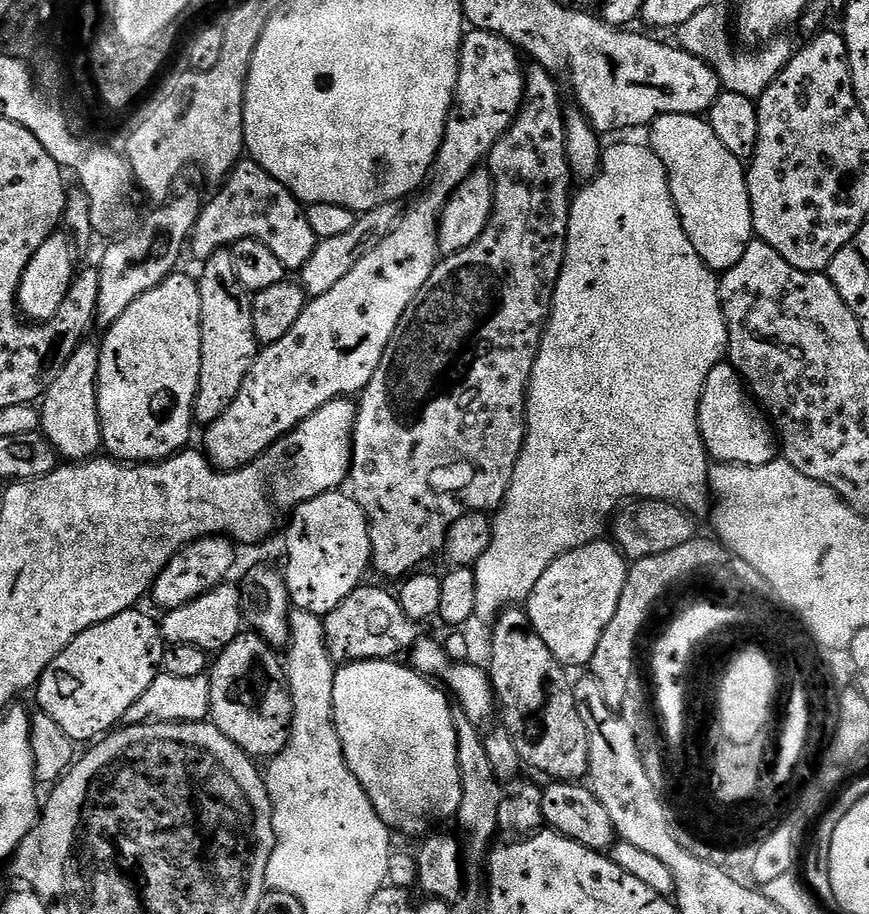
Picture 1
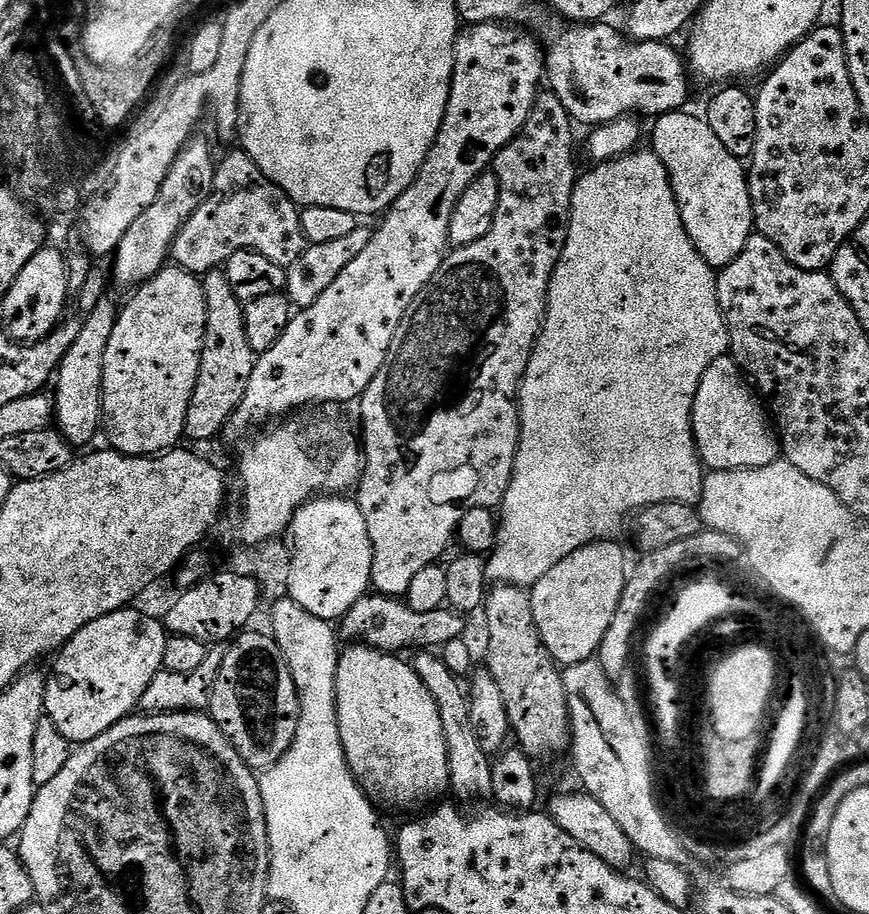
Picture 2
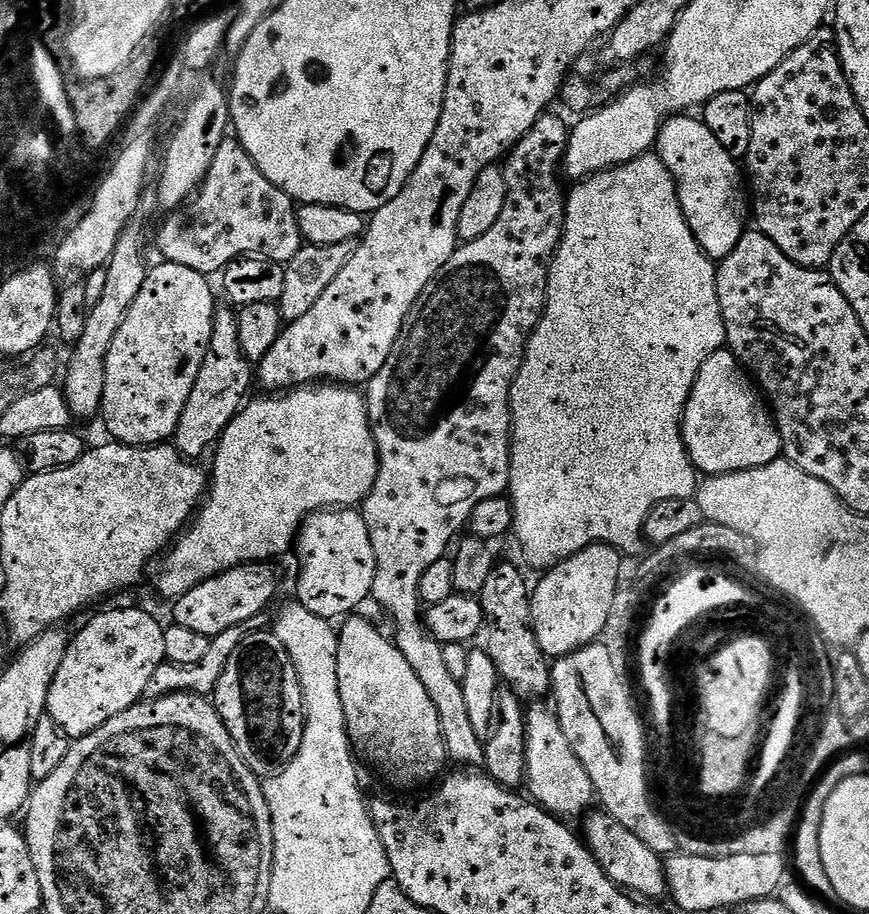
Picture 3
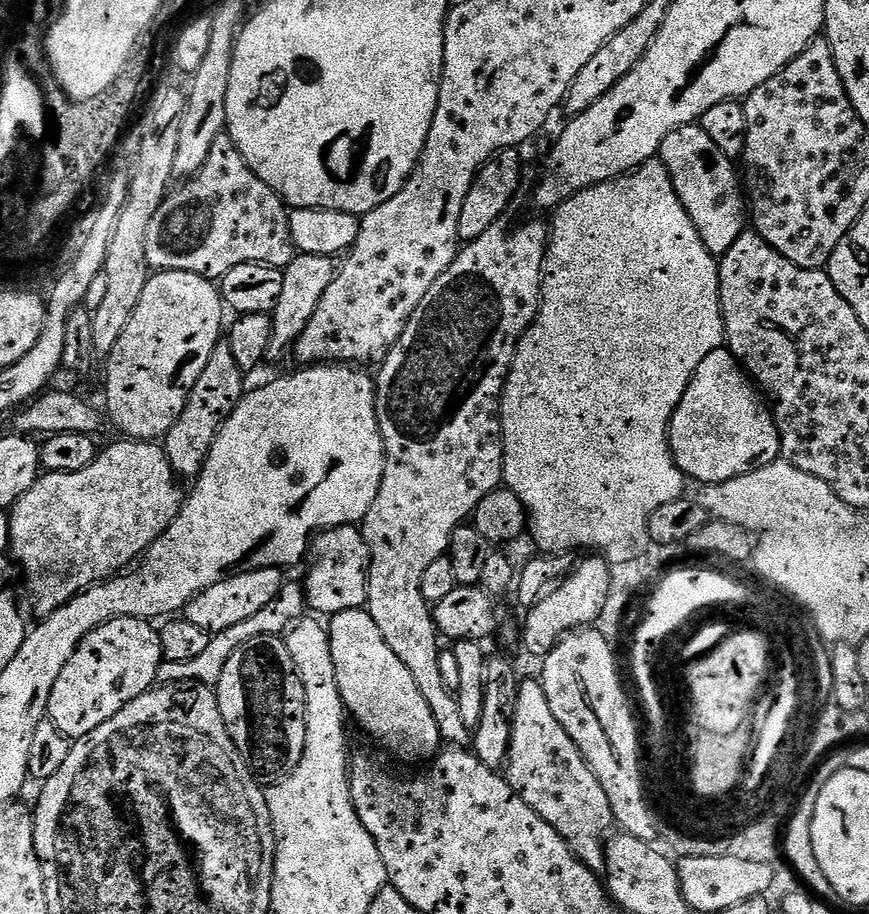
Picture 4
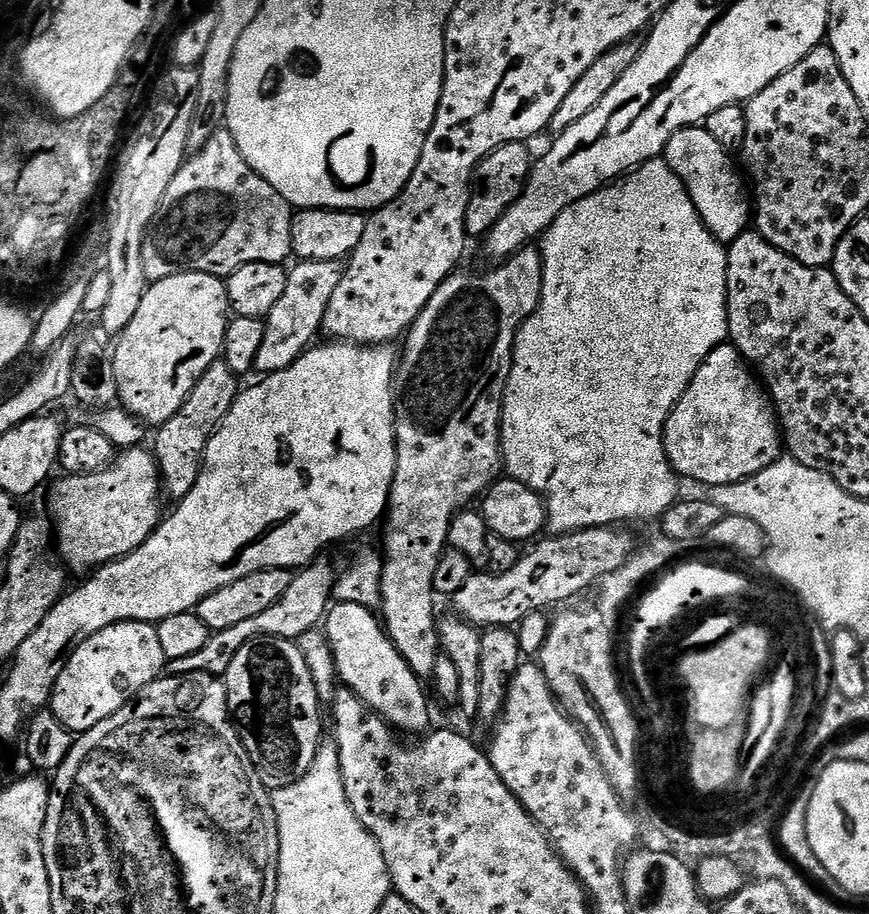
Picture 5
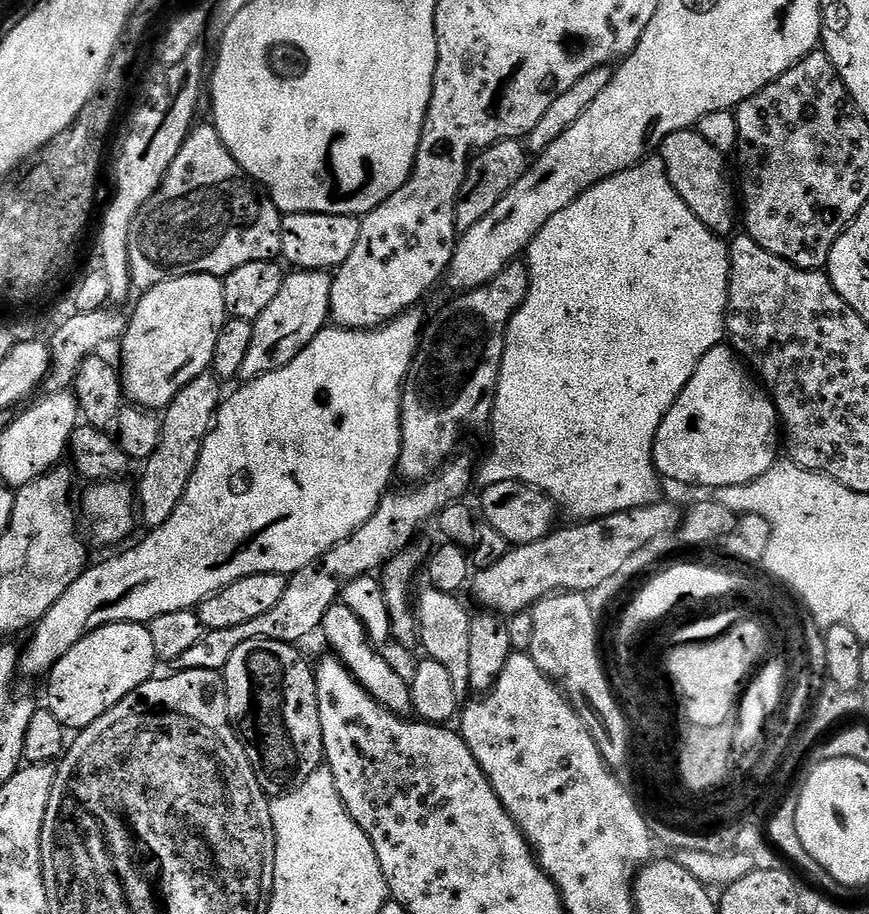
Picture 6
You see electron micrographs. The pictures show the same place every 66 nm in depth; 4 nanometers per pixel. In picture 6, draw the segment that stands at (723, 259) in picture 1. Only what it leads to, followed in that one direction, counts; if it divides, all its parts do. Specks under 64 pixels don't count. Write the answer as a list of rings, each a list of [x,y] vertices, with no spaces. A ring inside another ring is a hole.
[[[685,130],[675,132],[666,137],[660,143],[658,149],[659,159],[664,161],[664,168],[668,171],[672,185],[678,190],[678,194],[686,202],[686,206],[690,206],[690,210],[694,210],[694,214],[699,220],[712,232],[717,234],[725,234],[731,230],[735,224],[738,224],[738,192],[732,189],[732,180],[728,177],[728,168],[724,165],[726,160],[725,153],[714,150],[714,146],[710,146],[710,142],[706,142],[706,138],[702,138],[699,132],[695,130]]]

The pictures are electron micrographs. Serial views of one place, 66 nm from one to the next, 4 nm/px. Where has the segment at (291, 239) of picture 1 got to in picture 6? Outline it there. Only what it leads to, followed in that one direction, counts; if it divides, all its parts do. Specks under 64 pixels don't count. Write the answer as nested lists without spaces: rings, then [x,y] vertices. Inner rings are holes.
[[[197,123],[188,133],[178,158],[170,162],[170,170],[162,186],[146,202],[140,217],[130,230],[130,274],[132,287],[147,290],[172,276],[185,276],[191,272],[225,277],[246,262],[276,260],[282,246],[282,213],[267,191],[262,190],[245,172],[230,150],[222,142],[215,124]]]

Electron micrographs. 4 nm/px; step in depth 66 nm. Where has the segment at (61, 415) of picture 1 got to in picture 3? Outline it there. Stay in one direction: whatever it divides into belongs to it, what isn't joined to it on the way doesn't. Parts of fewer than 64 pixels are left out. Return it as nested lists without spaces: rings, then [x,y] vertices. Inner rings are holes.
[[[139,222],[128,224],[106,265],[106,286],[102,289],[102,298],[88,308],[85,330],[80,340],[71,345],[72,357],[68,360],[68,369],[62,372],[64,397],[77,421],[101,415],[106,390],[106,354],[110,354],[110,342],[114,342],[114,334],[118,334],[122,322],[126,322],[126,314],[130,306],[134,306],[134,298],[138,298],[142,282],[146,282],[149,267],[149,261],[144,261],[144,228]]]

